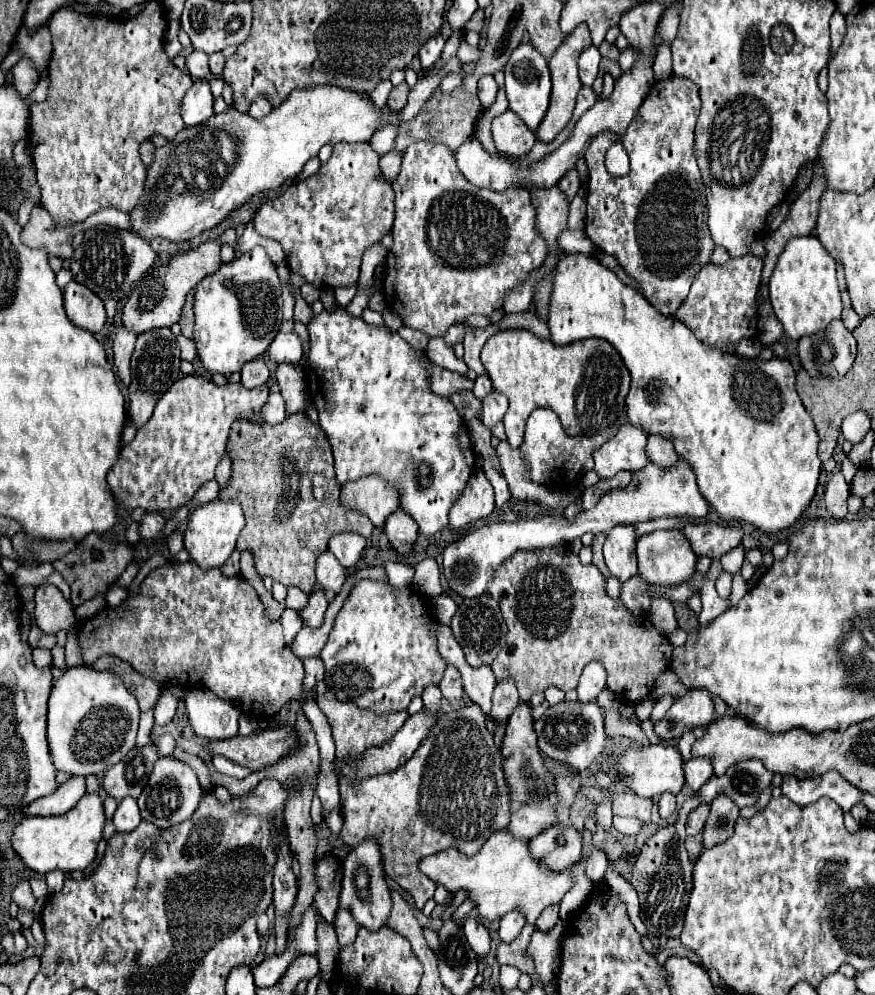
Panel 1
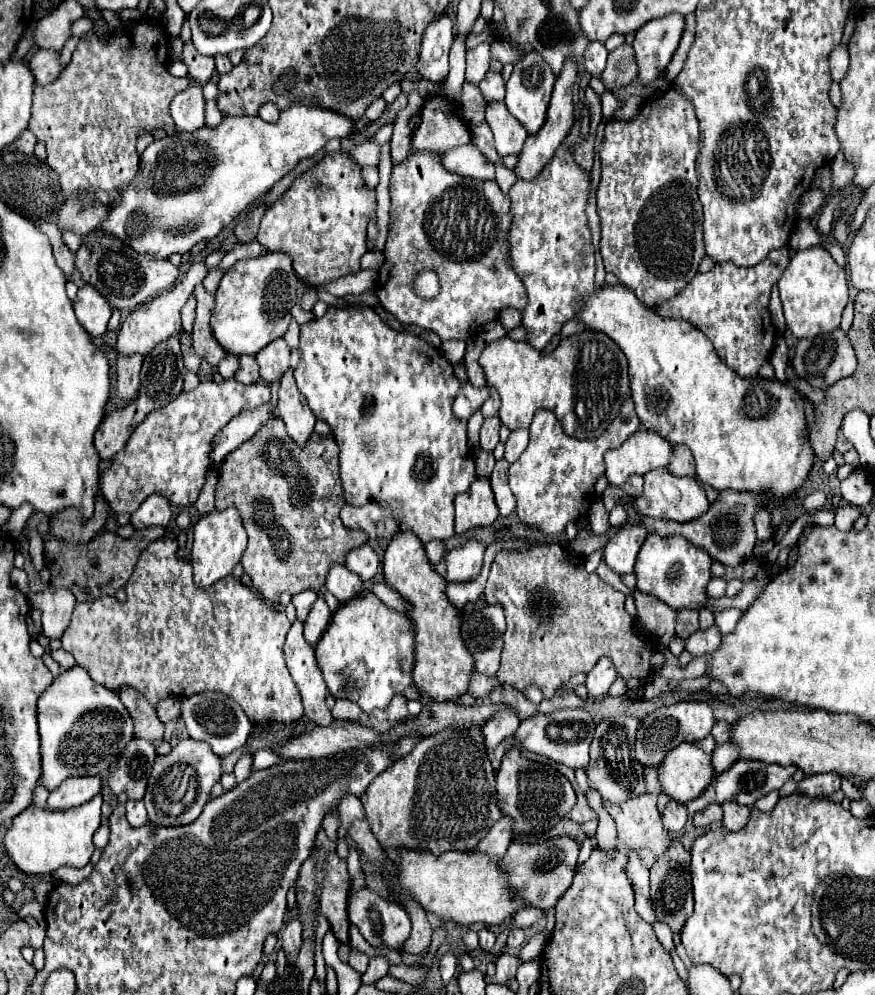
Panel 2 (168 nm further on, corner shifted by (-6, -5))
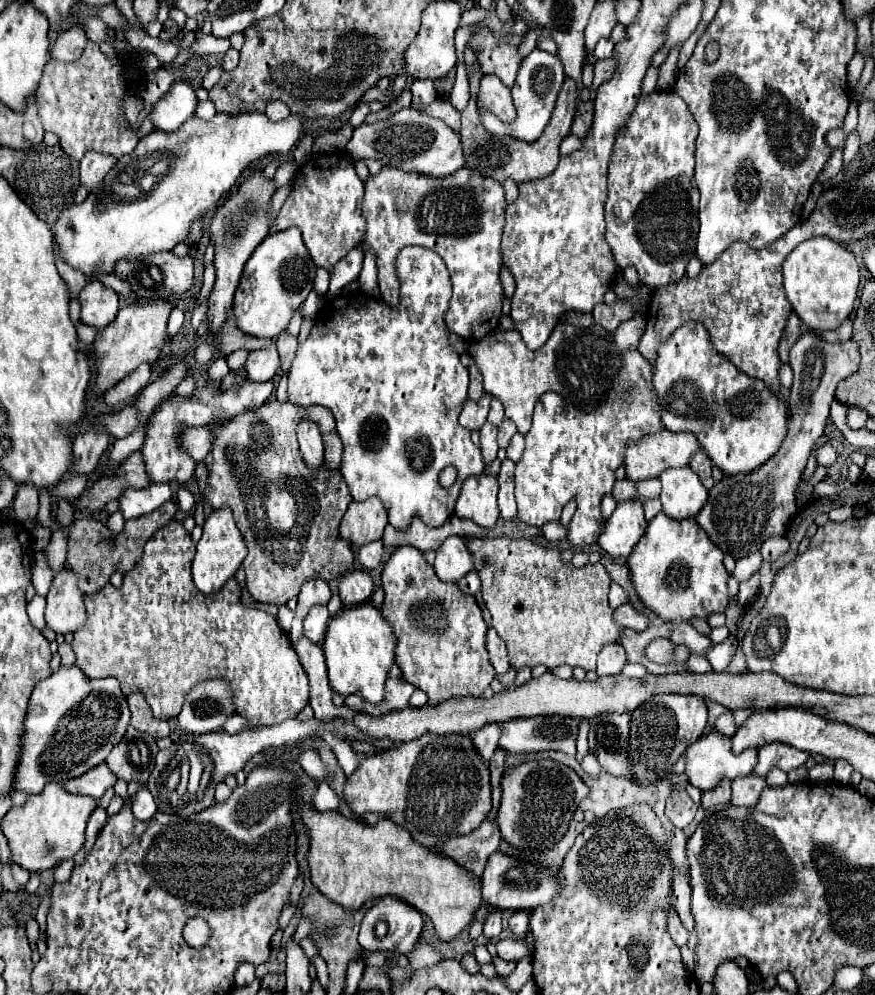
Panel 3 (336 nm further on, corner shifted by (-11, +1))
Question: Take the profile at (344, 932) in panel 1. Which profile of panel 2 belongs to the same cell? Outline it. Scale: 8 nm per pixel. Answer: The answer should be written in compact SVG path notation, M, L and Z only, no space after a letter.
M352 949L352 951L350 951L348 965L354 967L358 973L364 973L364 969L366 969L366 965L368 965L368 955L362 953L362 951L358 951L358 949Z

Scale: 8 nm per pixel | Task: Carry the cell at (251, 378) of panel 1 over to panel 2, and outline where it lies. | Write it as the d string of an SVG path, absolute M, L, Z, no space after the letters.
M240 357L240 369L236 373L236 379L240 383L252 385L256 381L260 381L260 371L258 371L258 363L254 357Z

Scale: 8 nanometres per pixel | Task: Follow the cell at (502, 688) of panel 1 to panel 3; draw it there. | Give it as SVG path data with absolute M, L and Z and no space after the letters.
M497 723L485 725L479 731L473 733L473 745L477 747L477 753L483 761L489 761L493 751L497 749Z

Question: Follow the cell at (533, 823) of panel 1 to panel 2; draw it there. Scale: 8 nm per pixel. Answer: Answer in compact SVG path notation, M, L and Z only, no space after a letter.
M502 817L496 825L492 825L492 829L488 831L488 837L484 837L484 841L480 841L480 845L476 847L476 851L488 853L496 859L502 859L506 849L510 847L510 843L514 841L514 821L512 817Z

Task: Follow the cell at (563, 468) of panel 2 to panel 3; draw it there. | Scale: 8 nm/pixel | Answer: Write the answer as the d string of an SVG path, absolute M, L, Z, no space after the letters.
M627 347L621 351L621 367L613 377L613 383L605 399L597 405L593 413L585 413L571 403L565 403L561 395L547 391L535 405L531 431L525 435L525 451L515 469L515 499L519 507L519 519L533 527L543 527L549 521L559 521L561 511L569 501L577 503L577 513L573 513L571 523L567 525L567 541L571 547L587 547L597 541L599 527L605 521L601 513L603 495L611 493L615 483L615 471L625 461L625 449L629 443L653 435L655 431L665 429L661 423L661 405L657 393L653 391L653 367L639 353L637 347Z

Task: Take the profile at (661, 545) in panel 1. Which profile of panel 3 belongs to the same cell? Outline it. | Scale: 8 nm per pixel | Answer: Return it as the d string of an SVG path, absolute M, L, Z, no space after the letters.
M663 511L649 521L645 535L627 557L627 567L631 573L631 583L635 587L637 597L641 603L657 613L663 621L689 621L693 617L707 619L713 613L723 613L729 603L727 593L727 579L729 573L723 567L723 553L719 547L707 537L707 533L697 525L695 519L671 519Z

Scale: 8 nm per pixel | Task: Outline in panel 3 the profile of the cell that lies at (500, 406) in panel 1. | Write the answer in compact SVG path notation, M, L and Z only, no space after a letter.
M485 423L479 433L481 433L481 457L483 457L483 463L489 465L497 457L497 427L493 427L491 423Z

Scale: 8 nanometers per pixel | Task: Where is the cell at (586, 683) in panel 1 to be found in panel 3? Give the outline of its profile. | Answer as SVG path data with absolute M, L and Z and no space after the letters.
M611 643L607 647L601 649L599 657L597 657L597 675L605 677L605 675L617 675L621 673L623 665L625 665L625 649L621 643Z

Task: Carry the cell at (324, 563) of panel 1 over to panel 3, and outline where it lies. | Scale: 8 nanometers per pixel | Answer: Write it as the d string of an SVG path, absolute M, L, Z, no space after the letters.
M351 571L339 581L339 597L343 607L355 607L367 603L375 591L375 585L367 571Z

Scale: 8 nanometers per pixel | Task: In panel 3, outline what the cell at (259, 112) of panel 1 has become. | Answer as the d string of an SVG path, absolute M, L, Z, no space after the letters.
M273 101L273 103L267 105L265 115L267 115L271 121L283 121L283 119L287 119L287 117L291 115L291 111L289 111L289 107L287 107L285 103L281 103L281 101Z

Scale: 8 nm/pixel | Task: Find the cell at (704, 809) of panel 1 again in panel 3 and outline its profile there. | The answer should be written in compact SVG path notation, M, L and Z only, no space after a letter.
M723 779L715 789L701 793L701 805L707 807L727 807L731 799L731 781Z

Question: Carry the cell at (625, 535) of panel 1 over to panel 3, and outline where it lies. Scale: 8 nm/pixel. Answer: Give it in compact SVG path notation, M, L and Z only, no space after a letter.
M621 501L613 515L605 521L605 531L599 535L599 547L611 557L629 557L647 529L643 505L639 501Z

